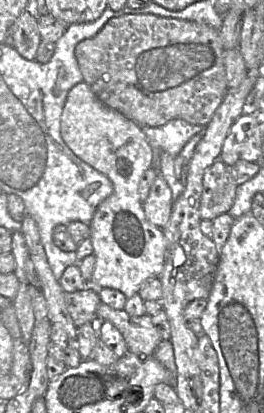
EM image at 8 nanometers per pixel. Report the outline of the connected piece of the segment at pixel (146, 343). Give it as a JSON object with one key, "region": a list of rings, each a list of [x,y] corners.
{"region":[[[101,303],[97,308],[100,322],[112,323],[122,334],[128,347],[128,353],[140,357],[152,357],[163,340],[151,321],[151,316],[130,316],[124,310],[116,310]]]}

